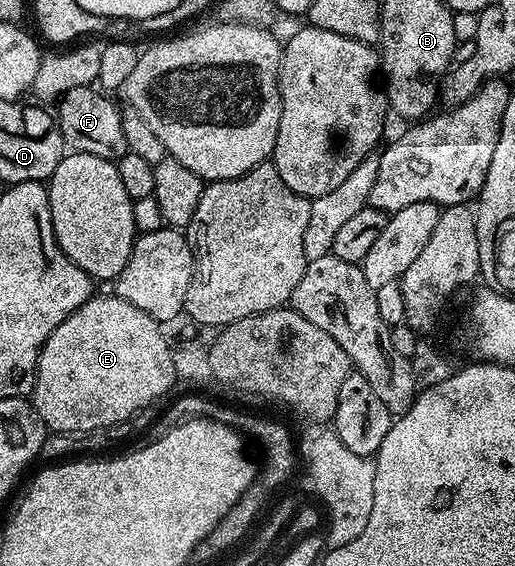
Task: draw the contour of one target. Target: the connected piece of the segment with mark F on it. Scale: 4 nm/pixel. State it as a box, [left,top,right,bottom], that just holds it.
[57,85,128,162]

